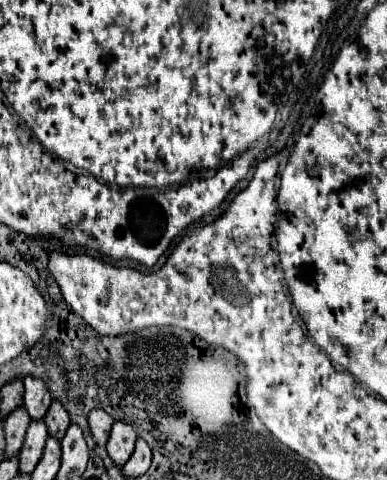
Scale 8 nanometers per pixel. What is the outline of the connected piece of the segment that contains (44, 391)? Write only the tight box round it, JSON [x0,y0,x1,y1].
[23,376,53,418]

